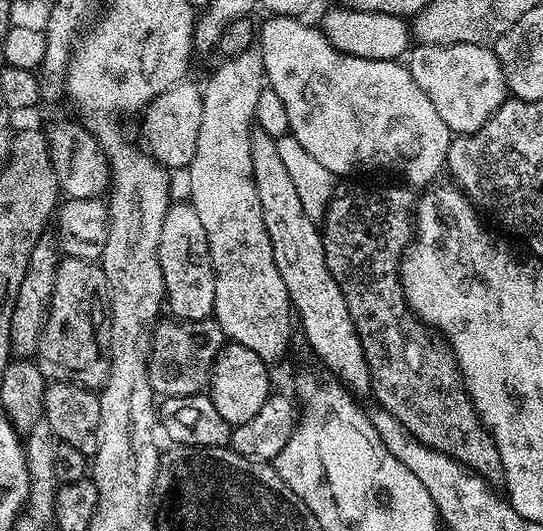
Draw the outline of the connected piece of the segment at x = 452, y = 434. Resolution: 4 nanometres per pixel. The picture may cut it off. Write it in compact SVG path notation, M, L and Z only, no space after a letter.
M392 184L396 186L356 186L353 190L344 190L335 195L328 203L328 211L322 219L322 233L324 235L324 251L326 252L326 268L330 268L330 276L342 288L342 296L346 296L346 308L350 308L350 316L354 320L354 328L358 332L358 340L362 340L362 352L368 365L368 375L372 381L370 391L371 397L385 409L392 413L405 428L409 430L412 437L416 438L424 445L452 457L454 461L461 462L462 465L471 469L479 477L485 479L488 485L493 488L504 486L504 469L502 468L502 456L498 456L498 444L494 444L492 433L484 426L484 422L478 416L474 408L472 398L468 395L468 390L464 386L464 378L460 375L460 367L456 365L456 360L452 356L452 350L441 335L433 332L429 327L417 318L416 314L408 307L408 301L404 295L404 289L400 283L400 261L404 258L404 252L408 248L409 242L414 238L414 207L418 201L417 195L413 193L407 185Z

